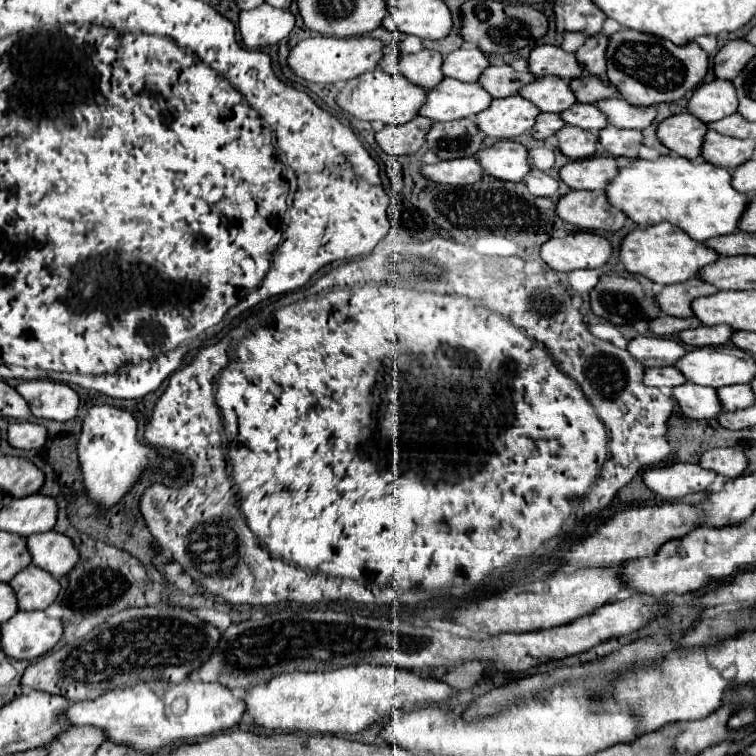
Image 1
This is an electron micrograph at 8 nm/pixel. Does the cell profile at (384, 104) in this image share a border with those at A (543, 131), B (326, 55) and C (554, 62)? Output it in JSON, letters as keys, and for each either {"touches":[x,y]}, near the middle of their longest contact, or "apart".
{"A":"apart","B":{"touches":[365,71]},"C":"apart"}

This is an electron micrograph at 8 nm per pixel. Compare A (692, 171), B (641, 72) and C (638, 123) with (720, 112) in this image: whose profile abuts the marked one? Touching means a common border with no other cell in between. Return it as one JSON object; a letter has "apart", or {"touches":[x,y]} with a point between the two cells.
{"A":"apart","B":{"touches":[694,88]},"C":"apart"}

